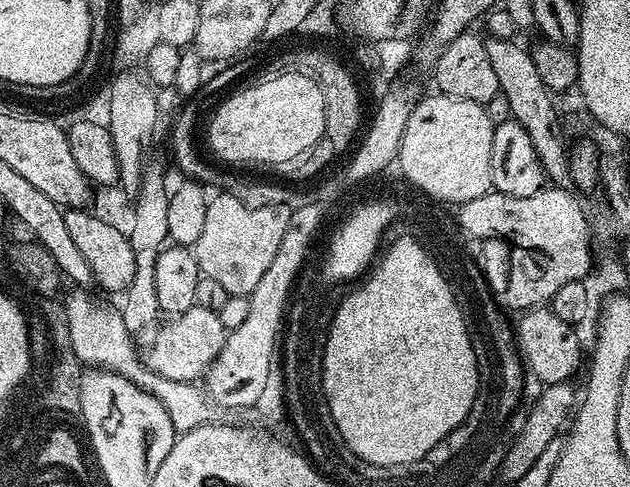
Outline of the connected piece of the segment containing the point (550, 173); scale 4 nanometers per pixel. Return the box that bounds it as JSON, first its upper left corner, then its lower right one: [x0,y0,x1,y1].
[484,36,569,182]

